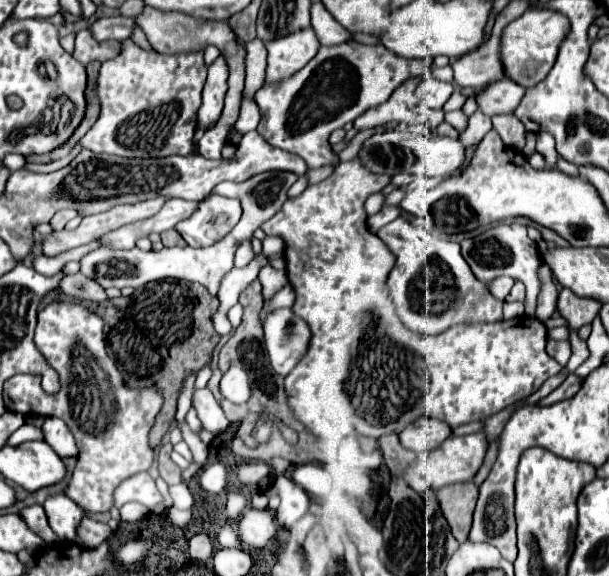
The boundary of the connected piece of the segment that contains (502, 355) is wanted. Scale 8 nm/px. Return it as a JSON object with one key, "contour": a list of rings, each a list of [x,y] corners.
{"contour":[[[356,160],[340,162],[326,180],[308,186],[298,198],[288,198],[282,210],[262,224],[266,234],[280,236],[286,242],[288,280],[296,290],[292,310],[304,318],[312,330],[310,348],[298,366],[284,378],[284,388],[292,414],[314,436],[322,436],[328,426],[334,426],[334,418],[358,428],[360,434],[368,438],[398,434],[410,422],[420,418],[420,414],[444,420],[450,428],[456,428],[472,420],[484,420],[530,396],[544,384],[544,380],[562,370],[562,366],[546,352],[548,332],[538,318],[520,316],[494,324],[458,324],[438,336],[422,336],[400,322],[386,296],[386,278],[396,256],[378,236],[368,232],[364,212],[366,198],[380,192],[386,184],[390,184],[390,176],[386,174],[372,174]]]}

